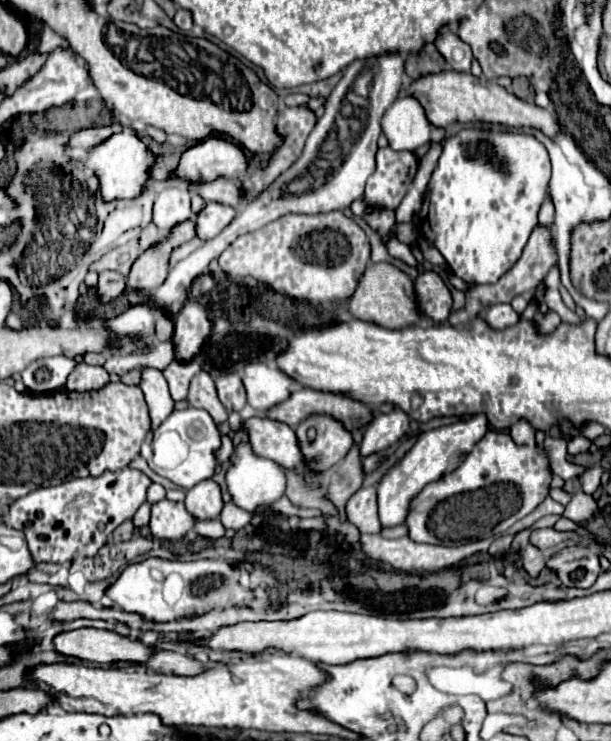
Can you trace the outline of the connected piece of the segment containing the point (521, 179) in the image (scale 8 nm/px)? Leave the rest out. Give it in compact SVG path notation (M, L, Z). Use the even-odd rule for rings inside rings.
M462 129L444 141L444 151L426 187L418 227L422 237L442 253L456 277L476 285L496 283L522 257L534 227L538 227L538 211L548 195L548 183L550 157L534 135Z

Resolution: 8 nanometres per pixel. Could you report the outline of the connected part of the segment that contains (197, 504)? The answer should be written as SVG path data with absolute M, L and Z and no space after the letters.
M202 481L186 491L186 509L196 519L216 519L222 511L220 487L214 481Z

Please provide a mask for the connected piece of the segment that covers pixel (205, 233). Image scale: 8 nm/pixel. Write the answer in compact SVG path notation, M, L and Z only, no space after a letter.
M208 203L198 215L196 215L196 235L202 241L214 239L232 219L236 211L232 207L226 207L222 203Z

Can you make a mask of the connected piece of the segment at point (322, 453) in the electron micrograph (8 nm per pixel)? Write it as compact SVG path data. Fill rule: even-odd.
M310 415L296 427L296 437L302 445L304 457L314 471L326 471L346 457L354 445L352 433L330 415ZM308 429L316 429L316 439L308 441ZM326 441L326 443L324 443Z

